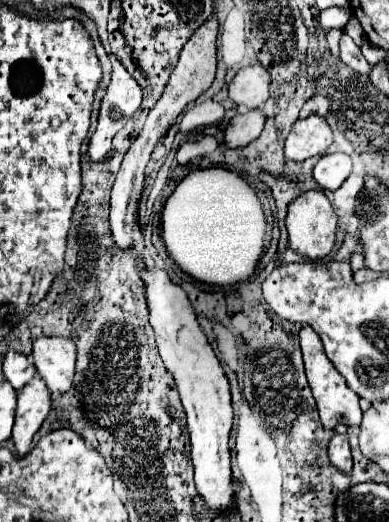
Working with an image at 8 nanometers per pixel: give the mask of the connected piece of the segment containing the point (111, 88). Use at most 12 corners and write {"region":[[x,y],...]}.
{"region":[[112,53],[112,79],[88,143],[94,163],[142,103],[140,85]]}

